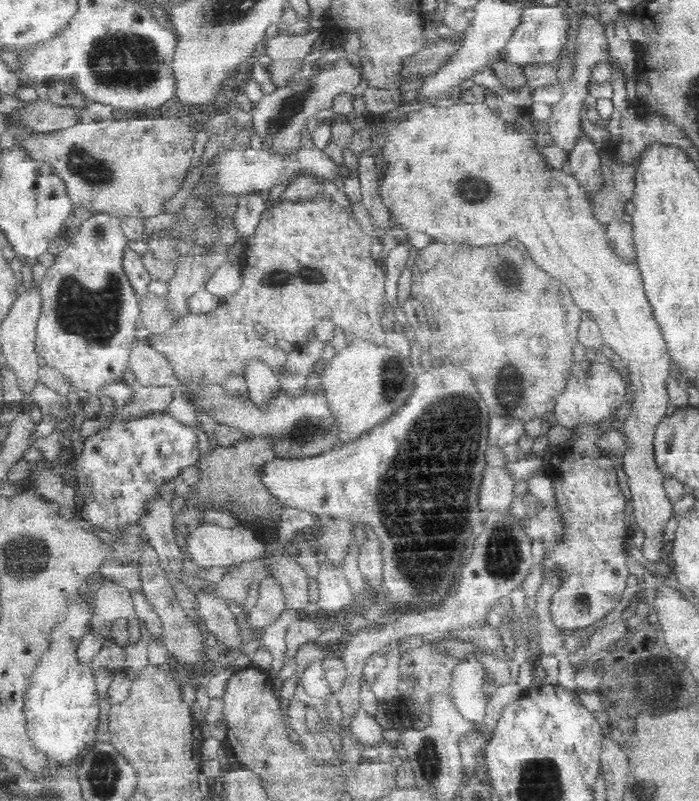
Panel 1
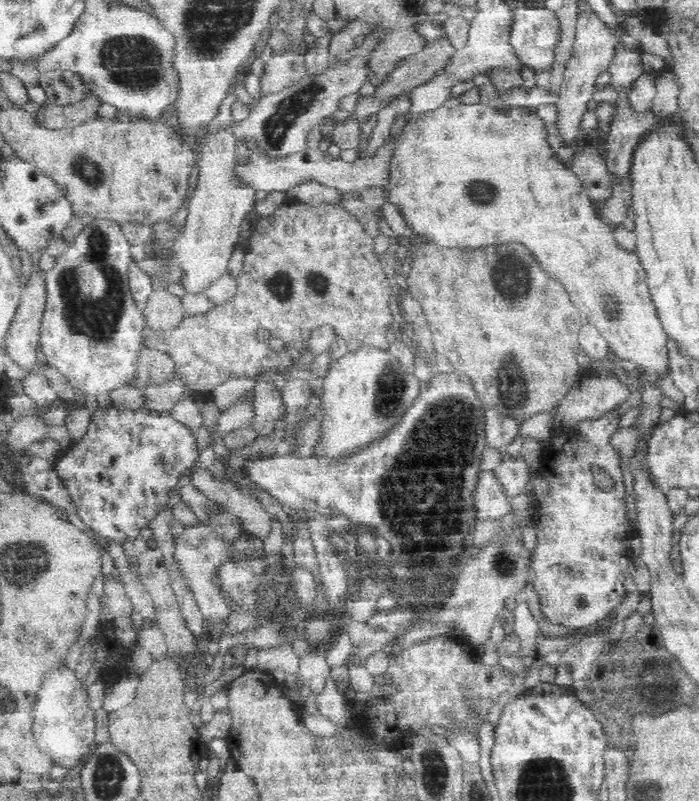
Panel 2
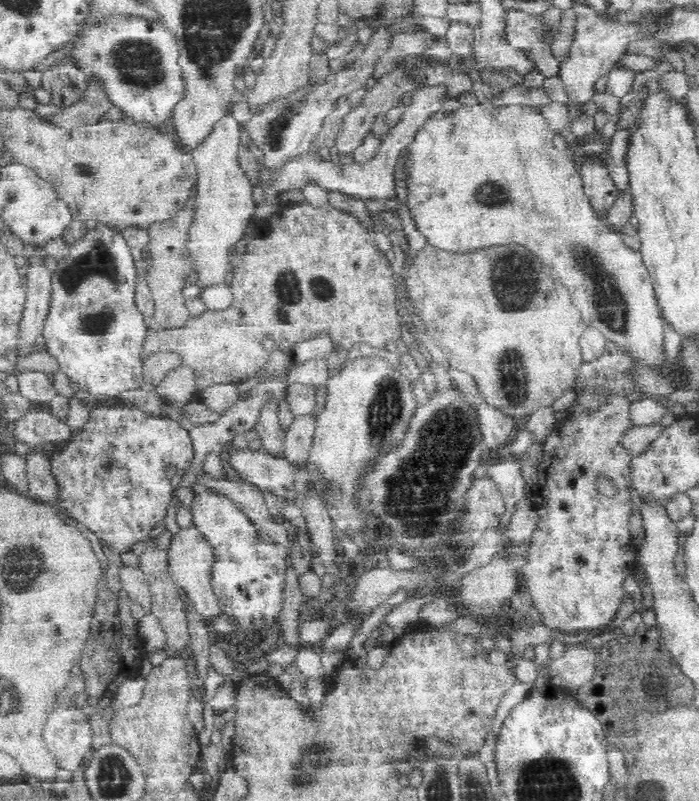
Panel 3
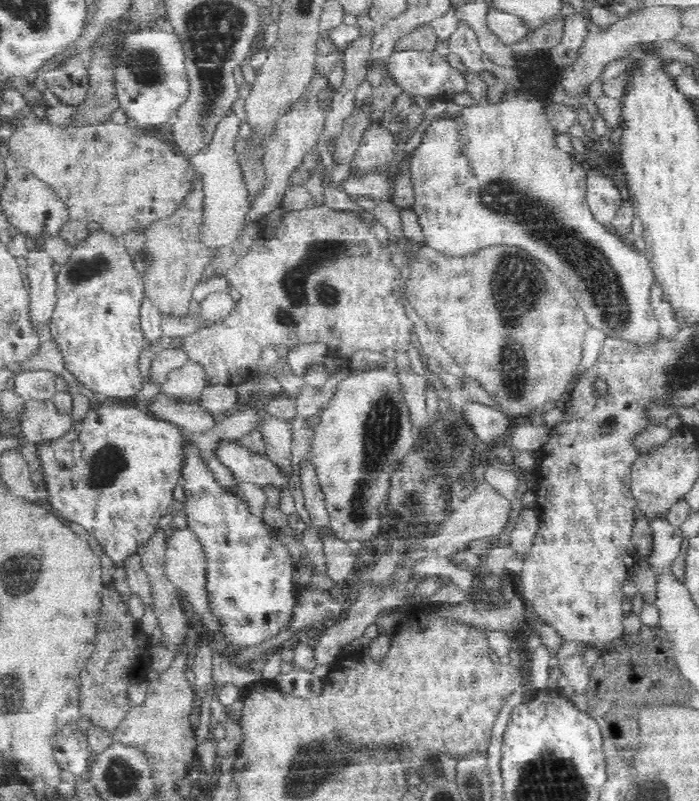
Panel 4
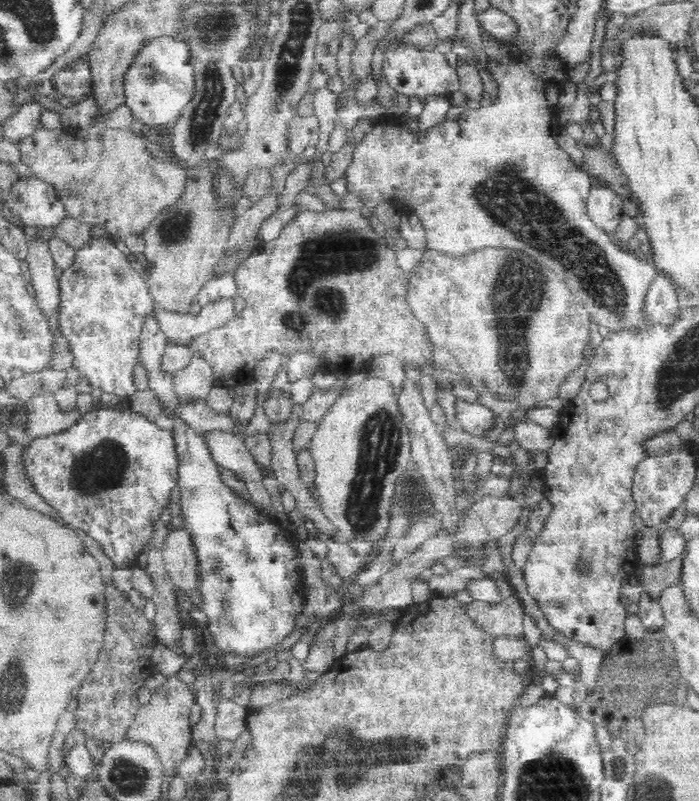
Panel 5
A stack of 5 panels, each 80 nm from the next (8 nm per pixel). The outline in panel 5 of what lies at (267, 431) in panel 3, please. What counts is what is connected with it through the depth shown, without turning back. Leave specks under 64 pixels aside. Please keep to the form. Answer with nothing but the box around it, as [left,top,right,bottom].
[268,419,335,538]

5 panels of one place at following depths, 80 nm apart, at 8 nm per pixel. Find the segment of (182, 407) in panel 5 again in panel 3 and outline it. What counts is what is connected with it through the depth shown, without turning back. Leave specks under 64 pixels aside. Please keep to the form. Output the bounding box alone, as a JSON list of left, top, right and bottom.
[118,387,194,431]

